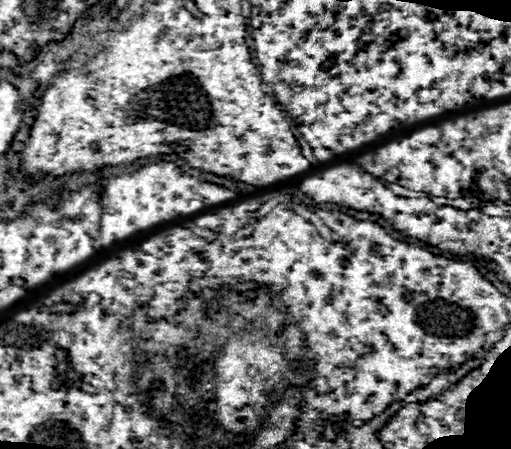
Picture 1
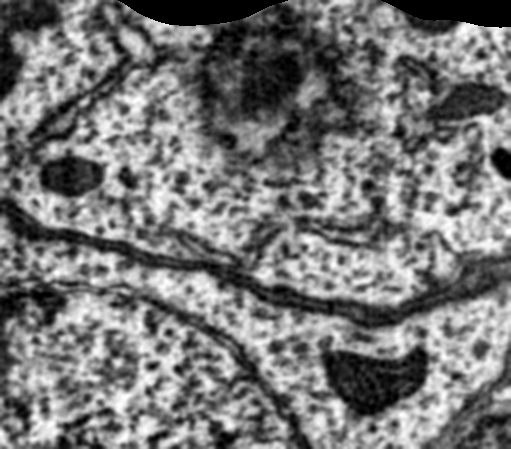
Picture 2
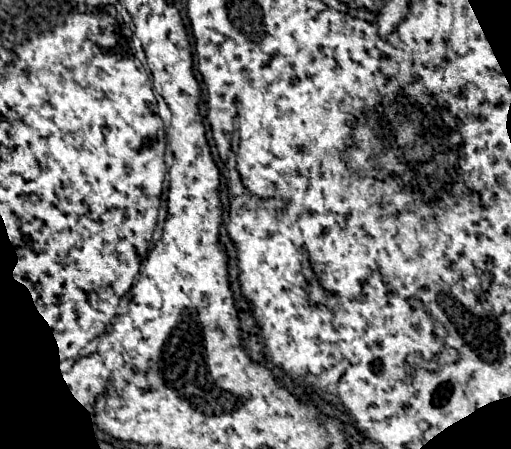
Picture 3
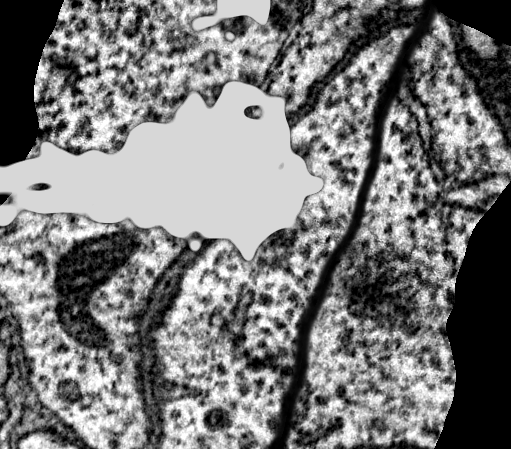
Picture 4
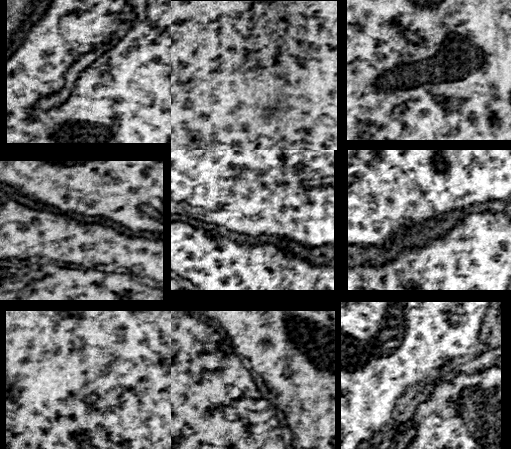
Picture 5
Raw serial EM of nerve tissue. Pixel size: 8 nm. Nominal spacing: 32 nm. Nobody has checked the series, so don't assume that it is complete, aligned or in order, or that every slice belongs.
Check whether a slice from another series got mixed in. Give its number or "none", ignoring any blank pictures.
none

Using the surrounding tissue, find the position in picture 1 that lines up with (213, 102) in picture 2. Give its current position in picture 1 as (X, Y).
(289, 374)

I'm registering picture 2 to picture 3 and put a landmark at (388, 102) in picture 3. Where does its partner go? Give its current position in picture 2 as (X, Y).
(216, 84)

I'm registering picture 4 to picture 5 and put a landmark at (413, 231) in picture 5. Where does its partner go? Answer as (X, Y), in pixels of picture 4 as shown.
(163, 367)

